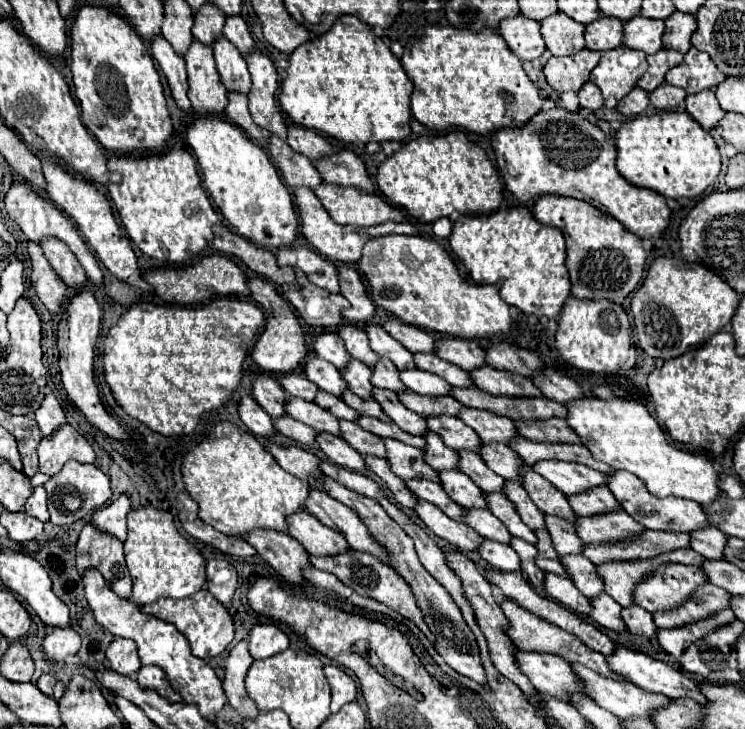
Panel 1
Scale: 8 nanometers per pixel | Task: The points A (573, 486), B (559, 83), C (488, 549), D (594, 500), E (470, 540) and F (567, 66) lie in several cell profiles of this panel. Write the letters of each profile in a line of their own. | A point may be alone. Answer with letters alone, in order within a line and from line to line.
A
B F
C
D
E

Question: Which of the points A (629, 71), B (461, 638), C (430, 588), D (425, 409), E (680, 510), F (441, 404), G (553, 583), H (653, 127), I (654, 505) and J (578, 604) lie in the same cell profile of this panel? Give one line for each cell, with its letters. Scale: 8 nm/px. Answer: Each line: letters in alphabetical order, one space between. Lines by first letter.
A
B C
D F
E I
G J
H

